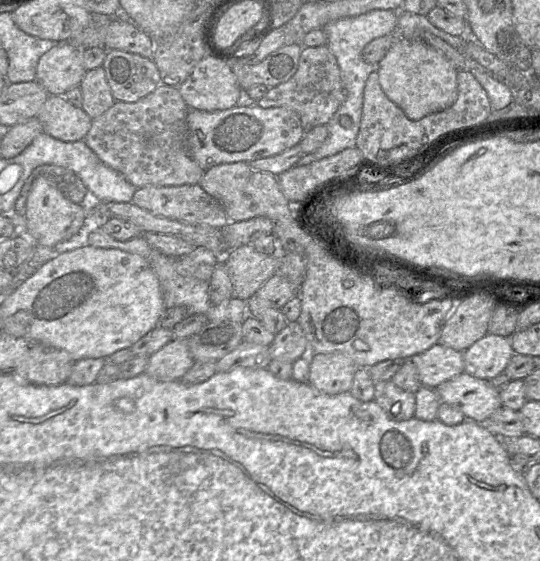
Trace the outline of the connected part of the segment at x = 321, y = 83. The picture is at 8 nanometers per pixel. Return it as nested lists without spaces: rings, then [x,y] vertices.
[[[327,45],[303,47],[299,65],[294,76],[285,83],[270,88],[267,94],[257,101],[261,108],[284,107],[294,111],[303,127],[312,129],[326,125],[345,101],[345,89],[340,76],[340,68],[335,56]]]

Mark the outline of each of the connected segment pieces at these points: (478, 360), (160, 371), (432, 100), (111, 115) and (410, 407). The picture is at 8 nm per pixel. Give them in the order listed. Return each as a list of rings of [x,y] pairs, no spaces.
[[[487,333],[463,351],[464,371],[491,380],[503,373],[513,354],[509,338]]]
[[[173,339],[149,357],[145,373],[161,381],[177,381],[195,363],[187,339]]]
[[[397,38],[376,71],[385,95],[413,121],[451,107],[458,97],[458,69],[420,40]]]
[[[159,85],[139,101],[116,101],[106,112],[92,119],[84,142],[105,165],[122,174],[137,189],[150,185],[199,184],[205,171],[189,151],[189,110],[178,87]]]
[[[392,380],[375,383],[374,400],[392,420],[404,421],[415,416],[415,394],[399,388]]]

